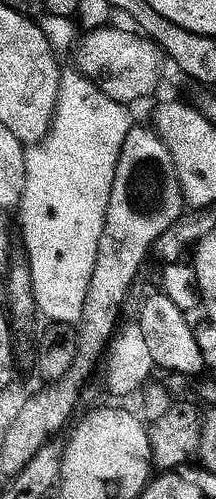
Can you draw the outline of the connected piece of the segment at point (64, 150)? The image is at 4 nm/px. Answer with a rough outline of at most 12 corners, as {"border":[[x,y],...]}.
{"border":[[62,67],[19,215],[36,311],[76,325],[129,131]]}

